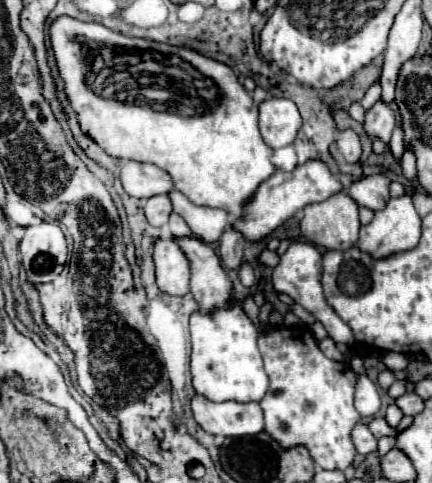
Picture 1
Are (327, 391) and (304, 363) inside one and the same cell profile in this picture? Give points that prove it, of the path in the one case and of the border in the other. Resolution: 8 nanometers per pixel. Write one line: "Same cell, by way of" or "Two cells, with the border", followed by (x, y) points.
Same cell, by way of (311, 377)

